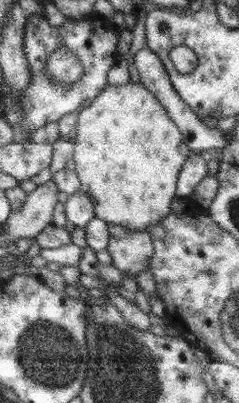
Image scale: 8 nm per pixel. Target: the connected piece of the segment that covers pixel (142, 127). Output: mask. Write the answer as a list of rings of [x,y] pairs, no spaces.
[[[125,78],[122,84],[105,84],[97,93],[97,96],[88,101],[87,105],[81,108],[77,113],[77,122],[73,126],[76,130],[73,144],[73,157],[72,161],[75,165],[74,173],[79,181],[79,190],[89,197],[91,204],[93,204],[93,217],[104,221],[106,224],[117,224],[120,228],[127,229],[128,231],[145,231],[147,225],[154,224],[156,221],[162,220],[165,214],[169,212],[169,206],[173,196],[176,195],[176,180],[186,161],[190,149],[187,148],[182,141],[181,133],[176,129],[176,126],[171,122],[165,109],[160,105],[160,102],[155,98],[141,82],[133,83],[128,82]]]

